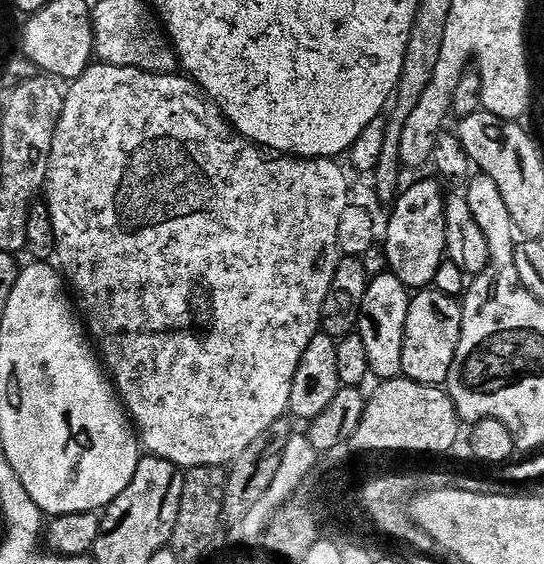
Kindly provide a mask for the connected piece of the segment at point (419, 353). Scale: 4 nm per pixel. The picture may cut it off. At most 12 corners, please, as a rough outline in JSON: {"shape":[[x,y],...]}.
{"shape":[[436,288],[408,302],[402,374],[443,386],[463,304]]}

